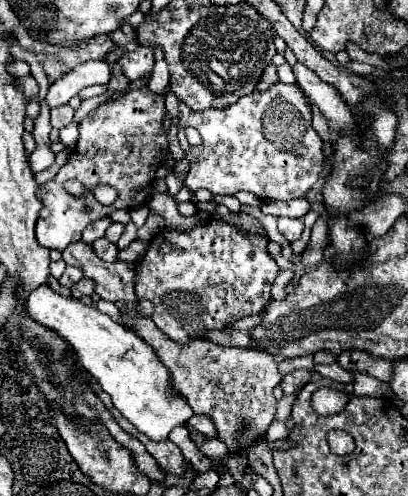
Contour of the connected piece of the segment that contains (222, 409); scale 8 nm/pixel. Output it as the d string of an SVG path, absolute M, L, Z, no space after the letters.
M122 315L122 325L142 337L158 355L158 359L172 373L174 389L182 393L194 413L204 413L214 419L218 437L230 451L248 449L258 437L262 437L268 425L274 421L276 399L272 389L282 381L278 373L278 361L262 351L242 347L222 347L210 341L188 341L180 345L162 333L150 317Z

